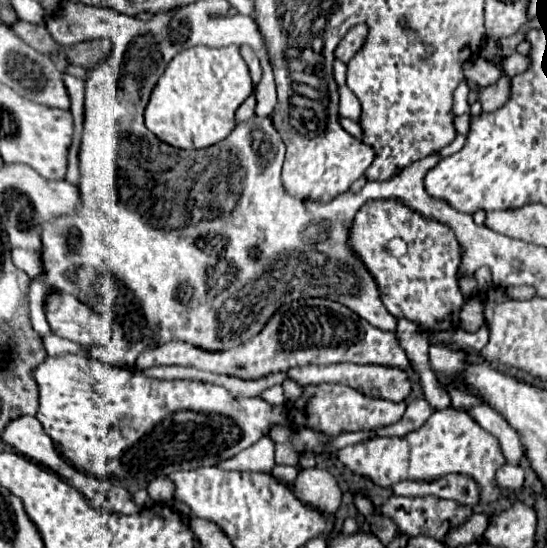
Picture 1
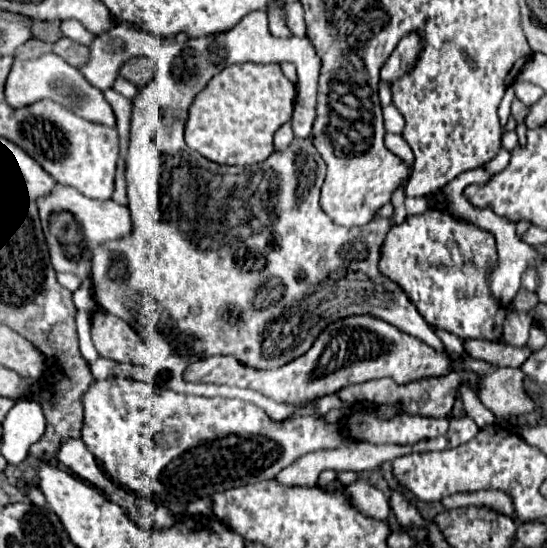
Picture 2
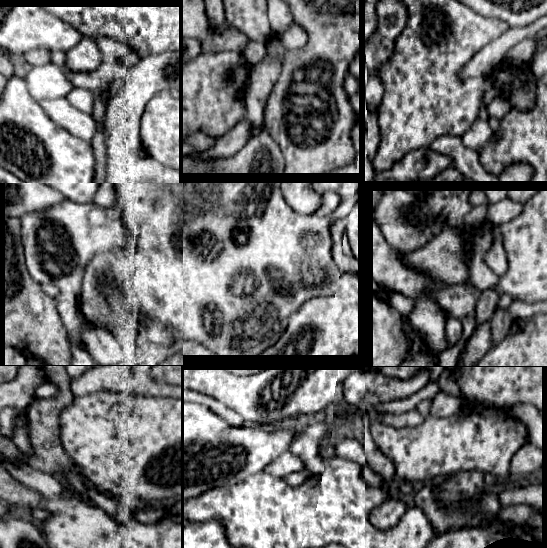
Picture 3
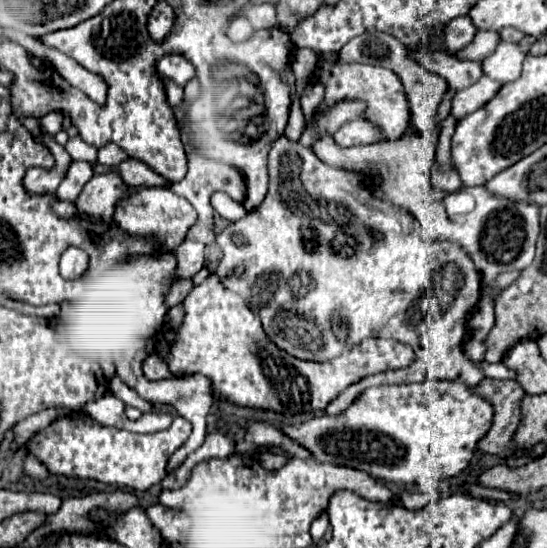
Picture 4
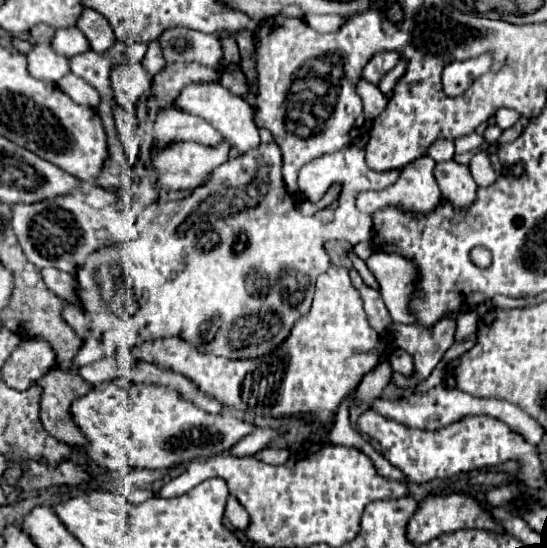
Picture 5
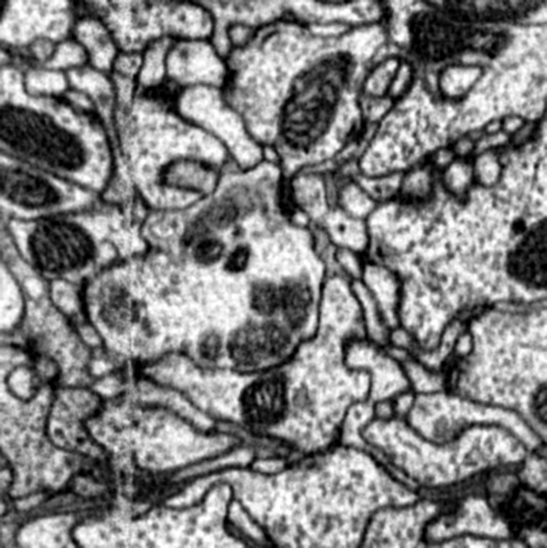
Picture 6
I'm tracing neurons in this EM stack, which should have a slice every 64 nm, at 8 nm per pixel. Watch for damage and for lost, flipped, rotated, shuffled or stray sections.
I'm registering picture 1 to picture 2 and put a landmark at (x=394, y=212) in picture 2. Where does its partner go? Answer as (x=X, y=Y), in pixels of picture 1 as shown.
(x=351, y=194)

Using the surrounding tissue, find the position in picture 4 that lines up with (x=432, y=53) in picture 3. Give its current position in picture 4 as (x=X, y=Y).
(x=122, y=64)

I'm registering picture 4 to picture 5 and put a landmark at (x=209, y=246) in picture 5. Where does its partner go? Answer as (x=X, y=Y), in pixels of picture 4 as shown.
(x=345, y=252)

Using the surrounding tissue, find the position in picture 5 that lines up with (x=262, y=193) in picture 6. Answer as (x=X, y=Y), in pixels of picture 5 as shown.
(x=261, y=184)

